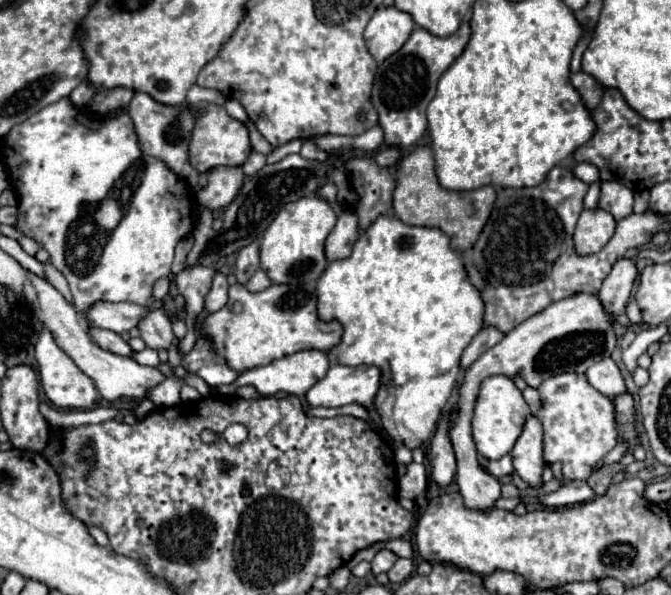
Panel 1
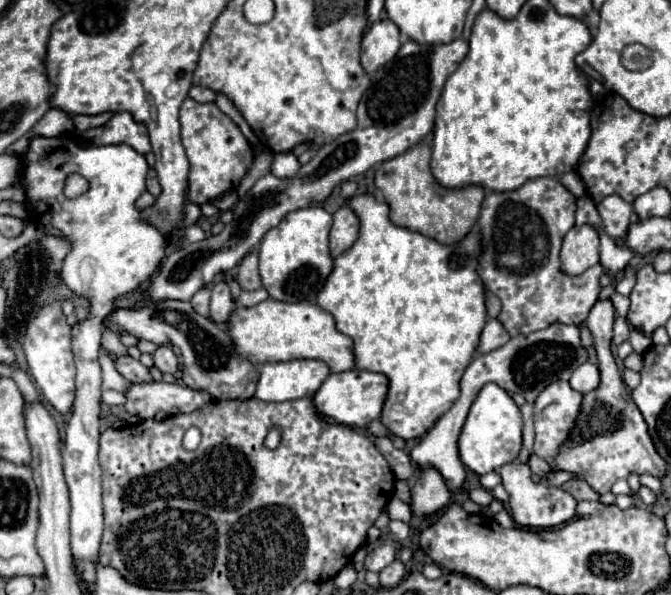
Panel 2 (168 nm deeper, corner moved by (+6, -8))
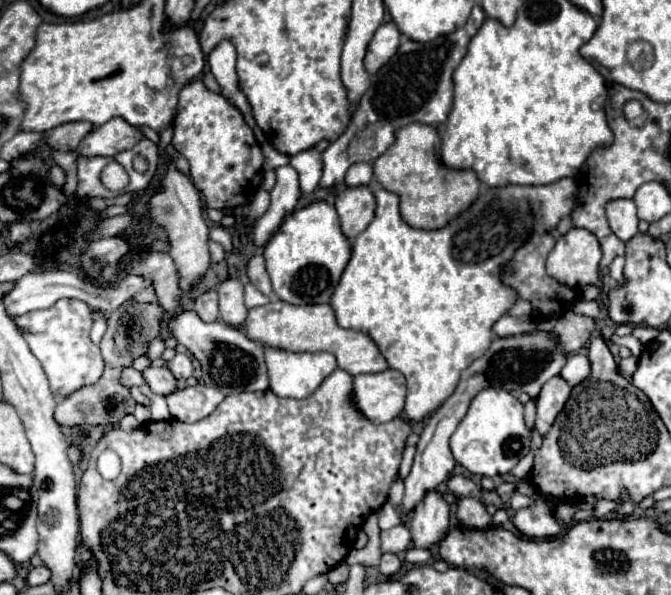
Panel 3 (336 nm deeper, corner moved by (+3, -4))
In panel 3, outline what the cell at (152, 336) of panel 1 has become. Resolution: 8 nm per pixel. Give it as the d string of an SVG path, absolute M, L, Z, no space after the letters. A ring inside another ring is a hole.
M176 353L170 361L168 361L168 369L170 369L170 373L176 377L176 379L180 379L180 377L190 377L192 375L192 361L188 359L188 355L184 355L184 353Z

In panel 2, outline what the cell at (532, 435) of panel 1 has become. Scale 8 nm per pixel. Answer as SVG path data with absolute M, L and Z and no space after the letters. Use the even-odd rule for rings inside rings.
M509 463L499 469L499 475L503 479L503 487L509 493L509 509L511 517L517 525L521 527L531 527L531 529L551 529L559 527L575 517L575 505L577 501L565 493L561 487L547 487L547 485L535 485L531 481L531 469L529 465L523 463Z

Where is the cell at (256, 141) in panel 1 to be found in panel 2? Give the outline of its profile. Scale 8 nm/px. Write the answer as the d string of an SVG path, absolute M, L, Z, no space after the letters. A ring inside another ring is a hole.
M273 153L273 167L271 173L279 175L279 179L291 179L291 175L297 175L299 161L293 153Z

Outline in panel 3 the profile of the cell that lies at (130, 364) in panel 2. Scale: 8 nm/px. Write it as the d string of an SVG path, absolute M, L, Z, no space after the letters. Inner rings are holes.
M146 367L142 371L142 377L156 395L168 395L170 391L178 389L176 377L166 367Z

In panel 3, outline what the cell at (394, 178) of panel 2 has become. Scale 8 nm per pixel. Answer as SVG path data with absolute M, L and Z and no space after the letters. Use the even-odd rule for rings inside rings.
M410 123L396 131L394 145L374 163L374 179L386 191L396 193L400 197L402 219L418 229L446 227L478 199L480 191L480 181L474 171L446 169L442 161L438 161L438 143L438 131L432 125Z

